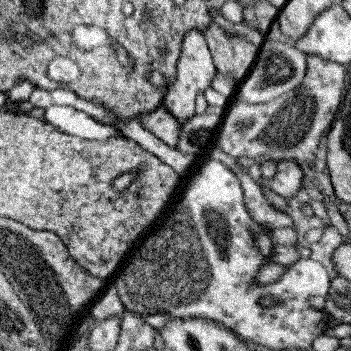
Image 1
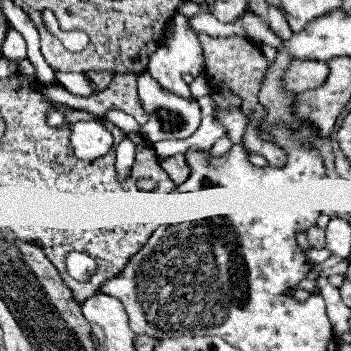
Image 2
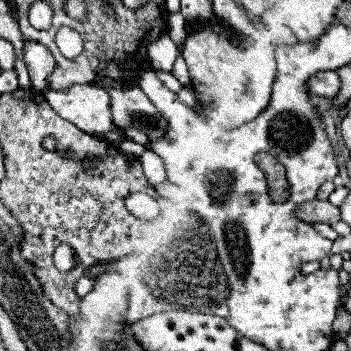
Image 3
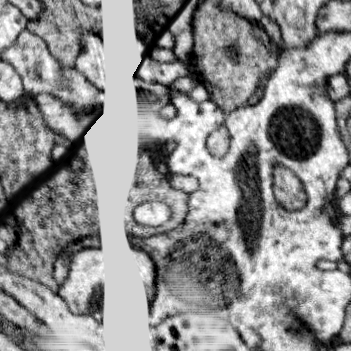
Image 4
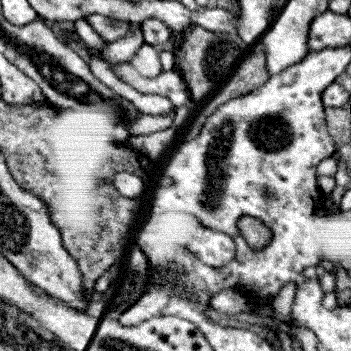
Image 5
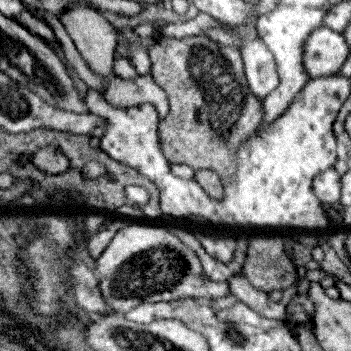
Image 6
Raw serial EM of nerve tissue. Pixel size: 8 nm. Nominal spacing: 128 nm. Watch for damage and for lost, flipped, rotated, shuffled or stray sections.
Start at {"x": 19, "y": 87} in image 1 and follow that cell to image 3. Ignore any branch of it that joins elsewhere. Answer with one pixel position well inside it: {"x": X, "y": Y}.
{"x": 4, "y": 51}

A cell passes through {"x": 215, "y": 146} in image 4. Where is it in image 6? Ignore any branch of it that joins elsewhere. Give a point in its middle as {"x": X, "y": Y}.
{"x": 212, "y": 111}

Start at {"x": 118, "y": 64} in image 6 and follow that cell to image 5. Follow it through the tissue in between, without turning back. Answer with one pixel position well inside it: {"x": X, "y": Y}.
{"x": 148, "y": 63}

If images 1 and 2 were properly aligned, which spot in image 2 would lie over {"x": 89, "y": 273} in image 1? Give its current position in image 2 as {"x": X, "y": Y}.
{"x": 74, "y": 275}

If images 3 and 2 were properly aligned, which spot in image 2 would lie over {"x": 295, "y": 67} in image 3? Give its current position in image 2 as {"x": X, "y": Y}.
{"x": 292, "y": 64}

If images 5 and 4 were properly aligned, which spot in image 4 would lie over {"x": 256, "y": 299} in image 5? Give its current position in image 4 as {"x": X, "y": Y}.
{"x": 280, "y": 298}

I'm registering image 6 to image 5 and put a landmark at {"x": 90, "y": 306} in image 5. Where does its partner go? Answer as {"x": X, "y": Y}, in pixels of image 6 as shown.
{"x": 80, "y": 284}

